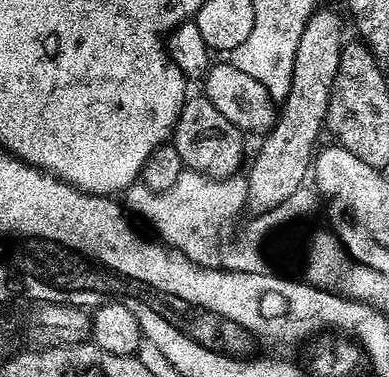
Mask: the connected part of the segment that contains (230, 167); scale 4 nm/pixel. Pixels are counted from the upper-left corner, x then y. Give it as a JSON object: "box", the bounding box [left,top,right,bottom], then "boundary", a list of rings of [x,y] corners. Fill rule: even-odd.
{"box":[171,96,246,178],"boundary":[[[203,96],[186,97],[185,106],[173,129],[171,143],[178,149],[185,168],[209,178],[231,178],[238,173],[241,161],[245,158],[246,135],[231,120],[227,120],[216,110],[215,104]]]}

